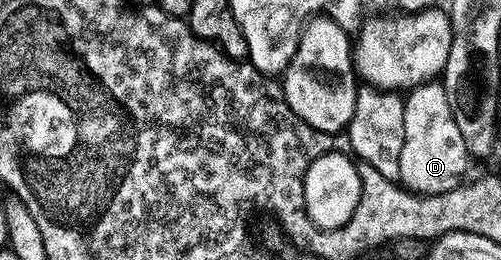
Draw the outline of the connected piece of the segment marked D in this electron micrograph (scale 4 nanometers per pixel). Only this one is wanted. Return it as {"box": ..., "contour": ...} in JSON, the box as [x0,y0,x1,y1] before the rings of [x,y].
{"box":[398,80,472,195],"contour":[[[437,80],[427,81],[409,90],[404,100],[404,147],[400,147],[398,181],[411,193],[419,195],[452,191],[463,184],[467,176],[466,164],[471,164],[472,158],[464,147],[460,127],[456,127],[444,87]]]}

